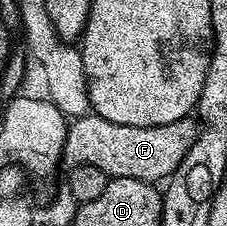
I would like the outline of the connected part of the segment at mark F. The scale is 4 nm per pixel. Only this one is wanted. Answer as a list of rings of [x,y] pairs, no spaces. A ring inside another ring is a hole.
[[[90,111],[69,121],[63,161],[66,166],[69,164],[70,170],[90,165],[99,167],[99,171],[111,179],[122,177],[161,183],[176,171],[179,163],[183,163],[183,155],[191,151],[198,134],[199,121],[193,115],[155,127],[127,127],[123,123],[111,123],[111,119],[103,119]]]

